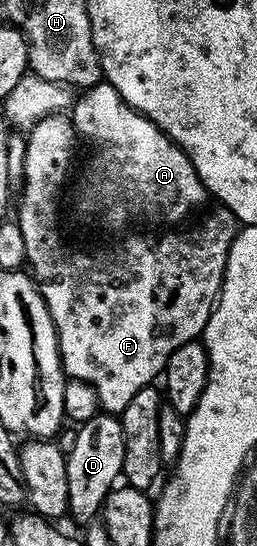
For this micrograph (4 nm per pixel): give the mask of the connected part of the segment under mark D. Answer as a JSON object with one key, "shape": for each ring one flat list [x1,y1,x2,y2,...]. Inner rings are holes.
{"shape":[[97,413,77,430,72,447,66,453,67,516,73,517,78,526,84,527,88,521,100,517,100,508,104,506,106,495,121,480,124,472,122,461,125,459,125,439,120,420,113,414]]}

